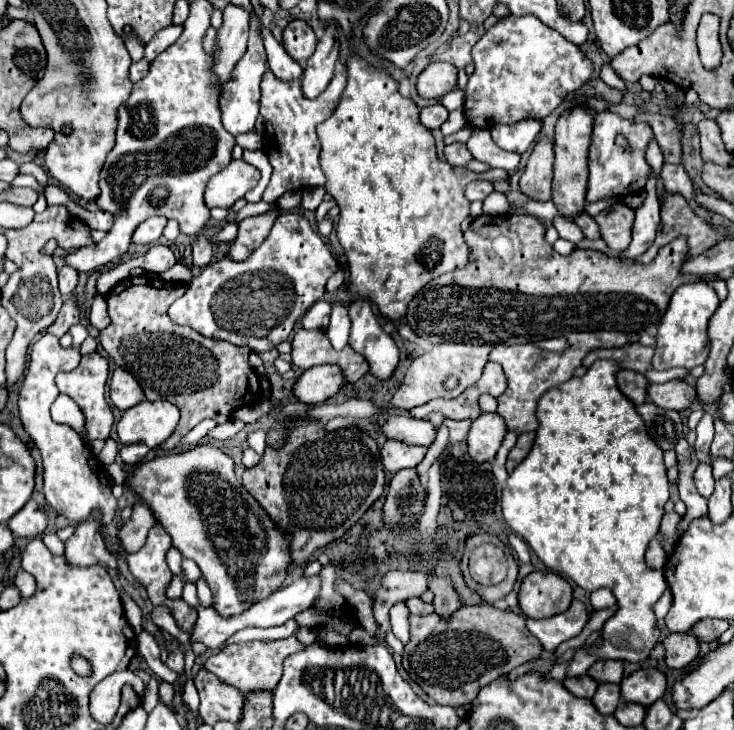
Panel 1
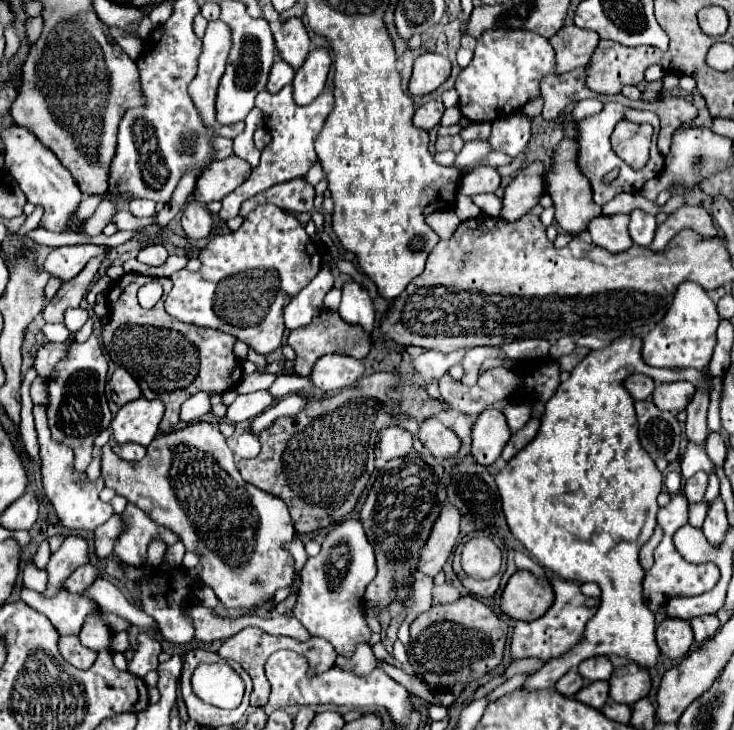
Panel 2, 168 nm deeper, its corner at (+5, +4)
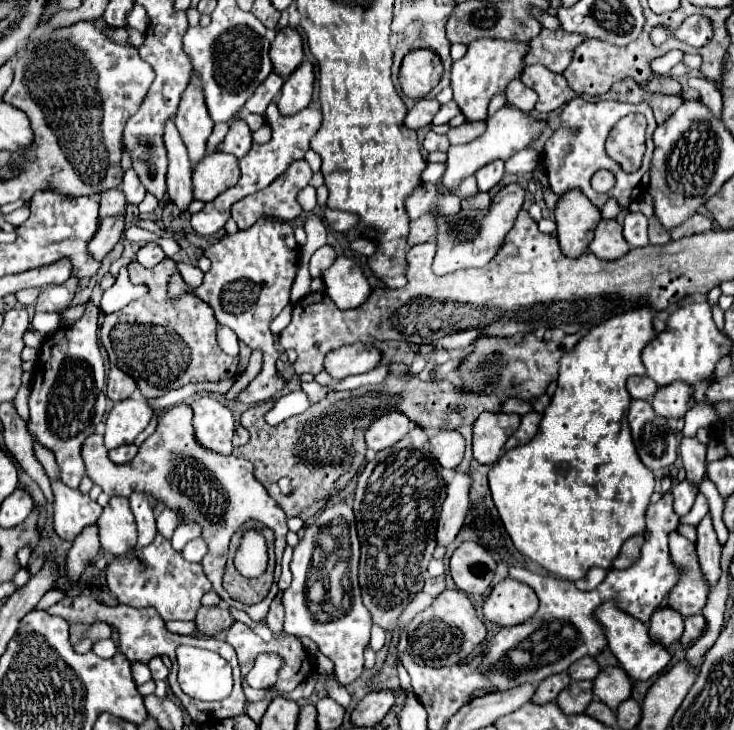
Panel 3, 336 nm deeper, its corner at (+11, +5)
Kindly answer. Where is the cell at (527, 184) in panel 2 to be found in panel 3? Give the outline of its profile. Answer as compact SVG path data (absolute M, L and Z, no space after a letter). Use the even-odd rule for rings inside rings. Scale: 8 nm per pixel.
M509 183L493 197L491 207L487 211L461 211L453 219L449 219L449 217L439 219L437 255L435 255L433 271L437 275L447 275L447 273L453 273L459 269L487 265L495 257L495 253L501 247L509 229L513 227L523 201L525 201L523 187L519 183Z

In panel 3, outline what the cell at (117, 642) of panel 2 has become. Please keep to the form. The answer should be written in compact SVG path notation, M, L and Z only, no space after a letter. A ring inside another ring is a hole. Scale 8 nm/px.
M95 623L95 625L71 625L69 631L69 641L75 653L89 653L93 649L93 643L101 639L111 637L111 627L105 623Z

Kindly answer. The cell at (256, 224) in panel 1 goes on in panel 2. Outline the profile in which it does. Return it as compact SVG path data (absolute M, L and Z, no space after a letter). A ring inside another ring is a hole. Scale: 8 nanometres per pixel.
M305 178L289 180L287 184L275 184L275 188L269 188L267 192L259 192L251 200L245 200L241 204L241 216L247 216L263 200L287 212L301 214L313 210L313 198L315 198L315 188L309 182L305 182Z

